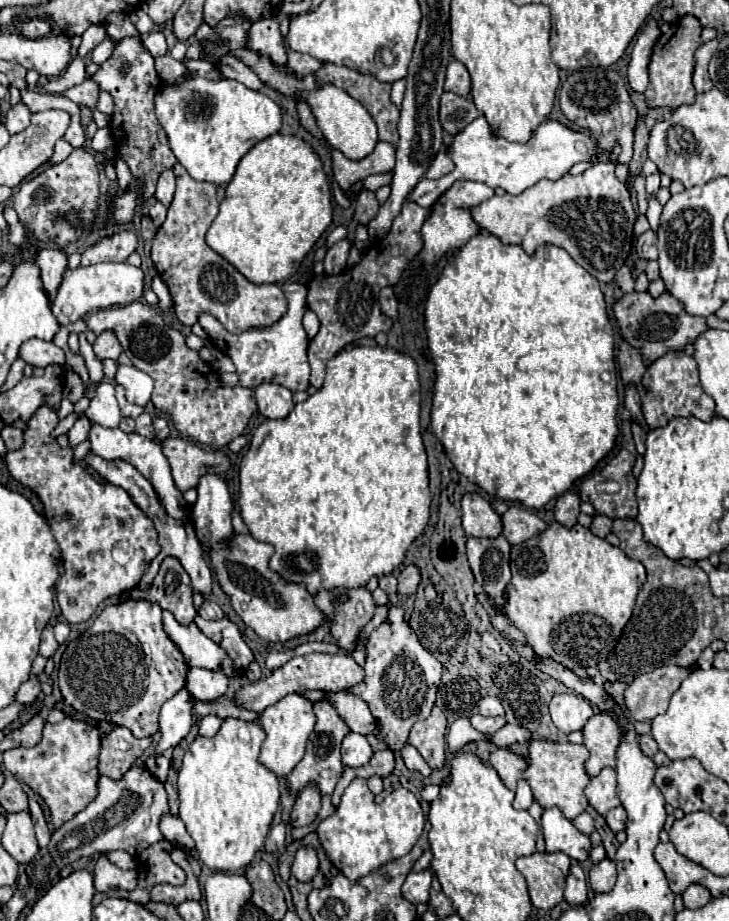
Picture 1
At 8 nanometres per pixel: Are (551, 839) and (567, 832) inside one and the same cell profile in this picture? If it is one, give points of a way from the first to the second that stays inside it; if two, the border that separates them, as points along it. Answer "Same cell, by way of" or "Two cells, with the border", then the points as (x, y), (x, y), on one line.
Same cell, by way of (553, 836)

